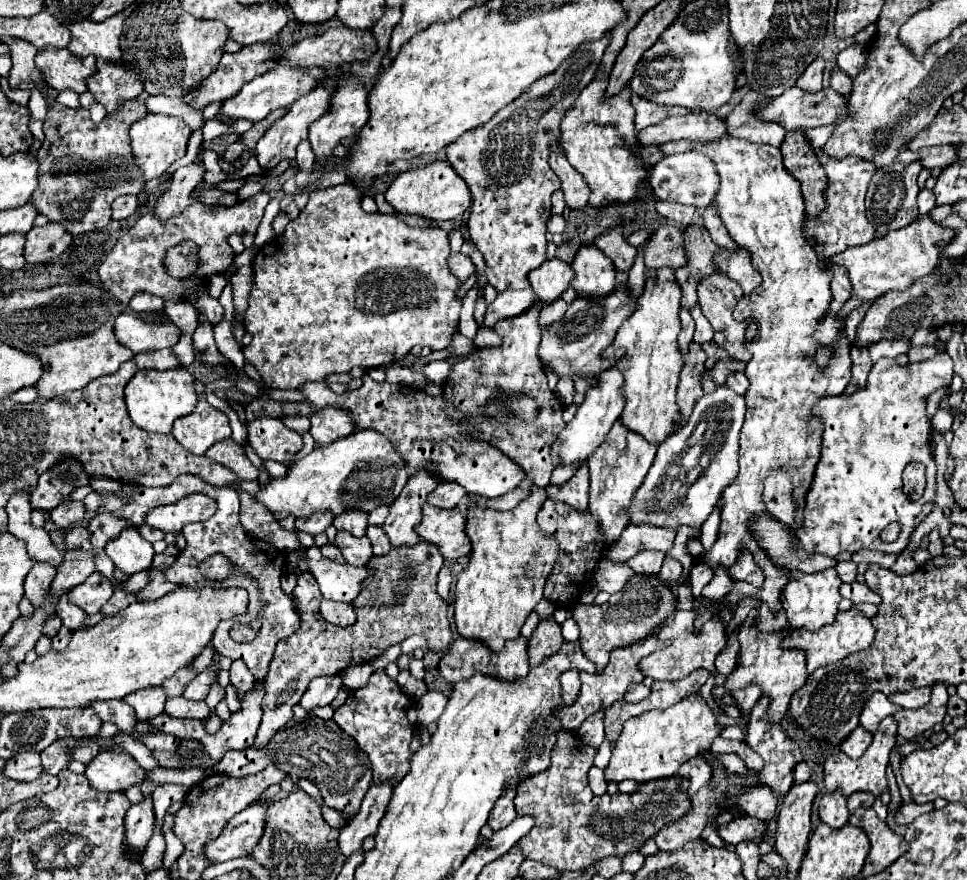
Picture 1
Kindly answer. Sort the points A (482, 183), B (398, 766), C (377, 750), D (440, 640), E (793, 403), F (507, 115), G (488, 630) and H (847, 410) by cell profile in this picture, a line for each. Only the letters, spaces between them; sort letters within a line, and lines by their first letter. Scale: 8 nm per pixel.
A F
B C
D
E
G
H

